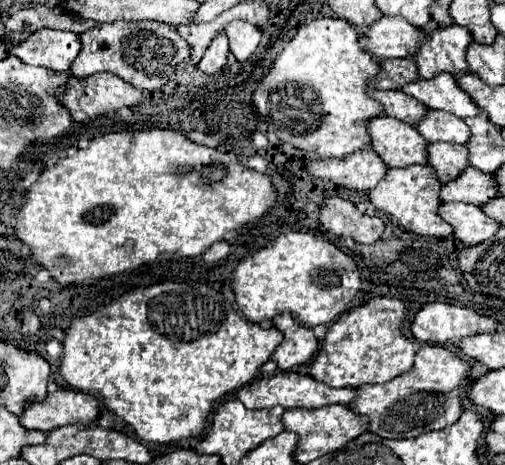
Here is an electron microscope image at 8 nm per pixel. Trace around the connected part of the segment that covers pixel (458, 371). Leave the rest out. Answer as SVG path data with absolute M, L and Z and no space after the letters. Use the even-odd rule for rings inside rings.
M425 344L417 350L411 372L385 384L365 384L357 388L357 400L349 406L371 420L371 432L381 438L417 438L431 430L441 430L459 420L463 406L461 396L467 390L471 366L449 352L445 346Z

